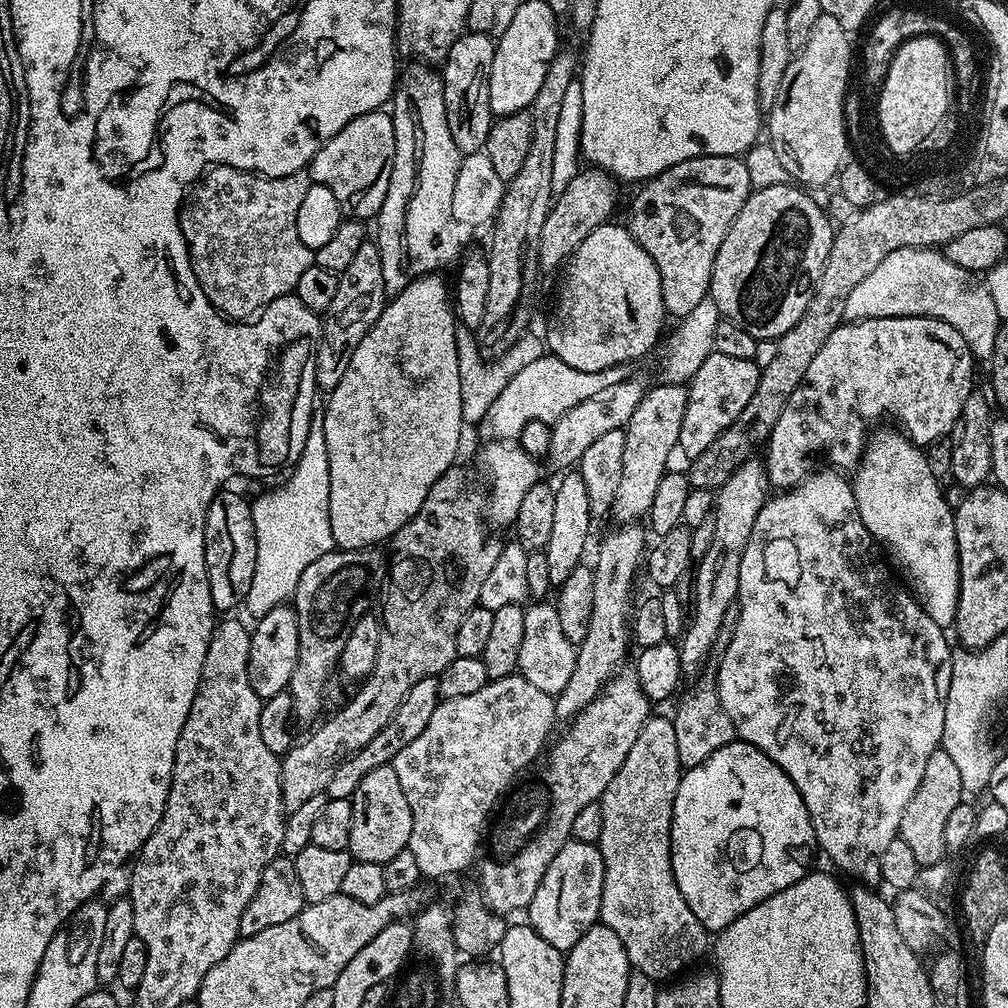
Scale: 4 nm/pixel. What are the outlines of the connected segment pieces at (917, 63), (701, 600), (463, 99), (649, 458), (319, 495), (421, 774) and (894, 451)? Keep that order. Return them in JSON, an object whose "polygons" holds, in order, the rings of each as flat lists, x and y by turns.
{"polygons":[[[918,35,905,41,892,54,889,72,884,84,878,89,880,105,876,112,884,116,882,137,898,148,917,144,921,136,942,119,943,105,950,95,950,72,952,65,949,52,936,35]],[[750,458,739,464,734,474,730,474,730,478,715,489,714,539,710,542,710,550,706,550,706,554,695,565,694,606,687,617,684,635,678,640,681,677,699,676,704,663,712,656,712,647,718,638,718,630,722,628,726,610,737,603,738,570,742,570,742,554,746,550,746,542,750,542,750,530,754,530,758,510,762,510,769,488,768,471,763,459]],[[465,31,454,46,450,46,448,59,442,64,446,122,450,126,450,138,454,138,454,146,458,146,462,154,481,151,494,123,490,110,488,68,494,62,495,53,496,40,493,37]],[[663,382,653,383,649,387,648,393,642,398,642,402,638,402,638,410,634,410,634,414,630,414,630,422,627,428,624,429,624,437,626,438,626,450,622,454,622,478,618,485,618,496,614,498,614,506,612,507,610,516,611,519,616,522,640,522,647,517,650,505,654,502,654,493,658,491,658,482,662,482,665,472,669,471,670,464,668,459,671,458,672,452,674,456,674,449,678,445,678,434,682,430,682,418,686,414,686,402,688,401,688,390,685,385,682,384,666,384]],[[313,415,308,426,306,446,300,460,287,473,288,481,251,501,256,535,254,578,243,607,252,618,265,616,270,610,287,605,296,595,298,578,310,562,336,548,330,530,330,458,326,454,323,415]],[[519,674,489,680,482,690,465,694,463,698,440,701,426,730,422,730,422,734,418,734,418,738,414,738,414,742,404,747,391,762,394,774,398,774,402,794,406,794,406,802,410,802,412,829,407,849,413,852,421,877,452,876,471,866,476,851,482,848,486,836,484,823,492,807,495,804,497,807,504,793,513,787,512,779,527,764,534,763,540,751,545,751,552,724,556,723,554,697,536,689]],[[877,427,876,433,867,437,860,463,854,469,852,489,858,502,858,514,872,535,877,545,888,547,887,555,892,555,891,563,909,592,915,596,920,609,934,622,941,626,952,626,956,623,958,590,960,589,960,563,958,546,954,530,954,508,944,497,942,481,930,470,928,453,919,444,908,439,903,431,892,428]]]}

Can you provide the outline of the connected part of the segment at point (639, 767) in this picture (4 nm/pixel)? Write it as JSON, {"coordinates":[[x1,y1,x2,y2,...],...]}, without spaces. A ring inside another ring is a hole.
{"coordinates":[[652,714,642,730,638,730,638,739,634,746,630,746,626,762,622,762,618,774,614,774,610,786,606,786,598,801,602,810,602,834,598,847,604,863,599,923,610,926,610,930,622,938,629,965,657,982,667,981,672,978,667,976,682,971,691,960,698,959,704,947,710,944,709,933,702,922,694,918,694,910,686,906,686,898,682,898,682,890,678,890,672,869,672,815,681,775,678,741,674,739,671,719,667,715]]}

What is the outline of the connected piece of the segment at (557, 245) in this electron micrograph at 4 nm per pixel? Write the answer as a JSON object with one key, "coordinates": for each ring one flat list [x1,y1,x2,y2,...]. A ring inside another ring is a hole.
{"coordinates":[[585,167,576,173,574,178,555,197,551,210,546,214,546,223,542,225,542,238,538,242,540,268,552,270,561,267,572,256,582,240,589,237,598,226,613,219,612,211,616,208,617,181,609,172,601,168]]}

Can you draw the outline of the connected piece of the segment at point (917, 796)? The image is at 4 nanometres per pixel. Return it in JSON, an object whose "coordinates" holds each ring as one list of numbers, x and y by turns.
{"coordinates":[[936,748,934,754,930,754,930,759,926,762,926,770,922,773,922,782,918,782,918,790,914,790,914,798,910,798,906,810,902,810,902,822,898,838,910,846,914,853,914,858,920,863,921,869,929,868,932,864,939,864,945,859,948,847,946,846,946,821,954,811,954,806,958,806,965,799,966,793,962,786,962,774,958,774,958,765,950,759,950,754,946,754,944,748]]}

